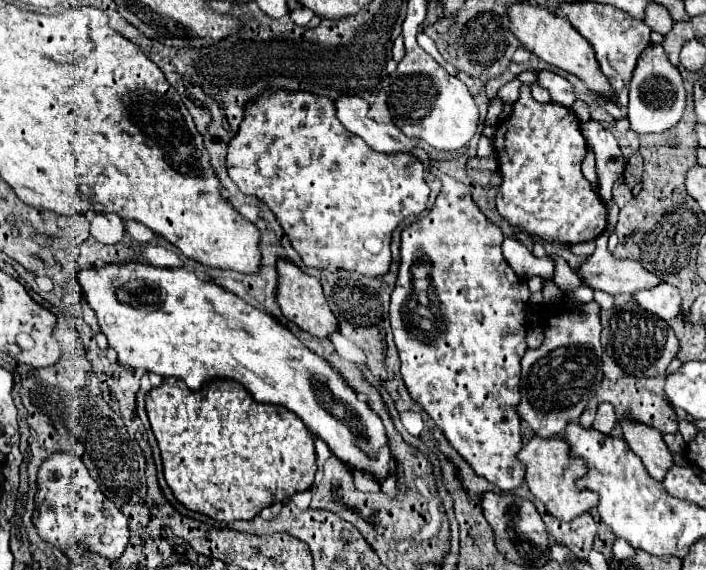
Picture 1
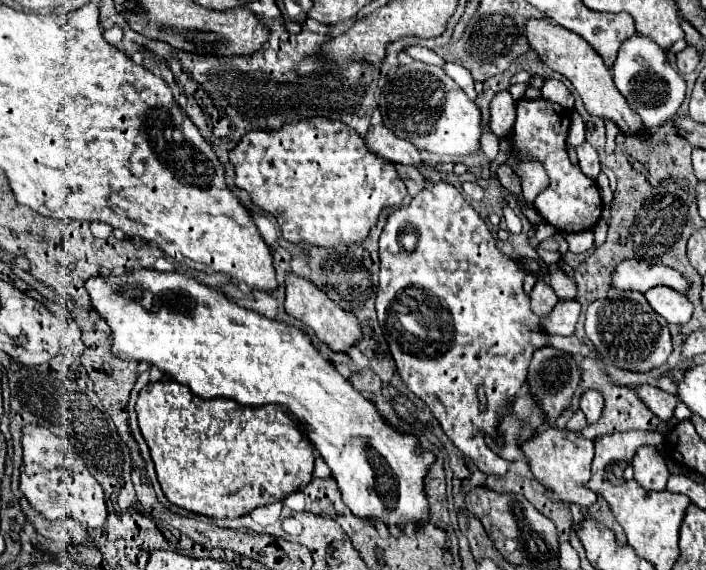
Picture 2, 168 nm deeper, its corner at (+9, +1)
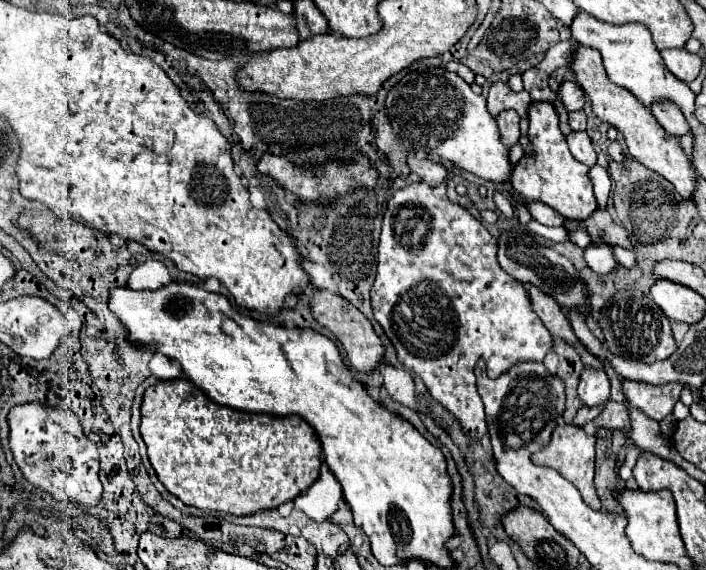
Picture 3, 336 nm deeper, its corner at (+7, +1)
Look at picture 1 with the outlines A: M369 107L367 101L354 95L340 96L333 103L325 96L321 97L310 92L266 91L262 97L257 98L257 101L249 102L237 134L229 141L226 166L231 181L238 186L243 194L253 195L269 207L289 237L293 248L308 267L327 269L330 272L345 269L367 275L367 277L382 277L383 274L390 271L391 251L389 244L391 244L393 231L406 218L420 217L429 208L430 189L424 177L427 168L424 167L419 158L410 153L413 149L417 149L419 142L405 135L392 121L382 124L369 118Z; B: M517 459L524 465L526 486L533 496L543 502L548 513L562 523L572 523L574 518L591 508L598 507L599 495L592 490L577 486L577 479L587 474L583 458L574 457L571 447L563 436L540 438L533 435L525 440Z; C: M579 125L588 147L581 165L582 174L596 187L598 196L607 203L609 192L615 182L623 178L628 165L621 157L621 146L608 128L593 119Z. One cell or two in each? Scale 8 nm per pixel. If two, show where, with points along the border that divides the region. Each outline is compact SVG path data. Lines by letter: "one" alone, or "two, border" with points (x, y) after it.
A: two, border (335, 103), (335, 116), (371, 148), (383, 153), (409, 153)
B: one
C: two, border (588, 149), (594, 154), (594, 168), (597, 178), (596, 187)

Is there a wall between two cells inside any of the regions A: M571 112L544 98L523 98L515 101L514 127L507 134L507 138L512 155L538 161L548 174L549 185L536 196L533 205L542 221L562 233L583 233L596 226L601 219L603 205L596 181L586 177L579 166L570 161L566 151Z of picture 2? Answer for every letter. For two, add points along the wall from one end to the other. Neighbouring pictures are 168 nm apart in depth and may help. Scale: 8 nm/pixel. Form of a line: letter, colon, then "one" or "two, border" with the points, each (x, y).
A: one

